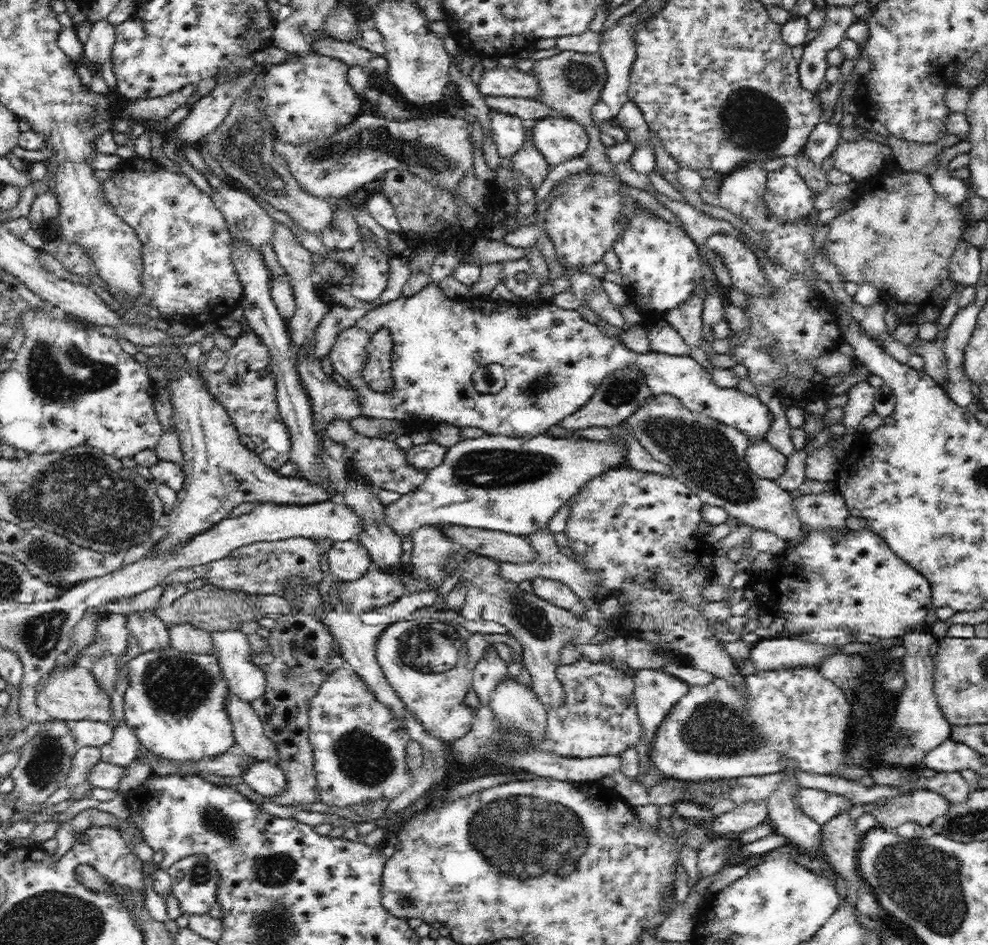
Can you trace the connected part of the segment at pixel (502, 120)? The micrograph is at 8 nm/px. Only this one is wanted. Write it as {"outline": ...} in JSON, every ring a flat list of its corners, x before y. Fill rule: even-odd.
{"outline":[[495,108,489,110,493,144,502,157,510,159,524,141,523,120,513,114,500,112]]}

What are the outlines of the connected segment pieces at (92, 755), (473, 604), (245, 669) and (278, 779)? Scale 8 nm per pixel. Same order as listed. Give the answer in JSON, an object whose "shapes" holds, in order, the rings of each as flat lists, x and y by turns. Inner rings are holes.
{"shapes":[[[82,747,77,748,73,757,72,767,70,768,65,786,70,791,70,800,82,800,91,794,95,787,90,780,92,768,101,762,101,747]],[[454,548,438,567,444,578,458,572,458,587,465,587,465,603,460,609,460,617,472,621,490,620,506,626,524,649,524,663,532,676,533,685,530,690,548,711,559,709,568,698,556,674,560,666,560,650,568,643,574,646,589,644,600,632,600,626,593,625,574,611,550,604,535,591,530,593,522,590,520,582,503,575,502,565,502,561,497,559,472,552,460,554,460,549]],[[212,630,206,632,212,649,230,680,230,691,241,702,254,704,265,694,264,673,249,662,249,641,240,630]],[[256,761,256,764,250,768,248,774,244,776,244,781,254,789,260,796,284,795,288,788,288,779,286,772,279,767,268,762]]]}

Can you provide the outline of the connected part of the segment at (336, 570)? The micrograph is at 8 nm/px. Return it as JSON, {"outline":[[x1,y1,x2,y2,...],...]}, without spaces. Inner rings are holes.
{"outline":[[358,539,334,542,328,550,329,570,340,581,354,582,372,566,369,552]]}

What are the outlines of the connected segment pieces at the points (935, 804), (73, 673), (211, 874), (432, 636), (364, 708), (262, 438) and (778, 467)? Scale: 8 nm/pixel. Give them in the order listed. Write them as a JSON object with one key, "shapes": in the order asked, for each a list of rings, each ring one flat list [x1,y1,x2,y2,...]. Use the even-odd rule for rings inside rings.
{"shapes":[[[924,788,879,802,881,808,874,812,878,824,890,822,893,828,907,821,916,822,918,827,931,826,937,818,948,814,953,805,943,794]],[[78,665,69,671,62,671,61,674,54,674,42,688,40,696,37,696,37,705,54,718,54,721,84,720,112,724,114,693,102,689,102,682,94,676,90,669]],[[192,855,174,863,167,872,182,914,210,916,219,887,219,872,214,863,206,855]],[[402,621,389,626,382,640,378,642,378,661,388,683,406,704,410,718,426,731,432,739,438,739,449,745,454,740,460,740,471,731,475,710,464,703,466,694,472,689,471,672,466,668,468,657,468,640,471,635,466,628,456,622,436,621]],[[349,667,327,673,316,697,309,705,309,739,313,744,315,770,321,788,321,802,334,806,350,806,373,801,381,796,398,796,412,780,412,772,405,763,405,747,409,735,402,735,391,722,390,711,379,704,366,684]],[[246,329,240,334,232,347,227,350,227,362,220,372,206,372,205,386,206,394,220,403,233,422,239,435,247,435,255,442,255,452,260,455,267,467,277,471,290,460,291,437,288,428,284,425,282,415,278,408,277,373,273,369,273,353,269,347,254,331]],[[768,441,751,444,746,453,747,463,760,477,770,480,778,480,786,470,787,458]]]}

